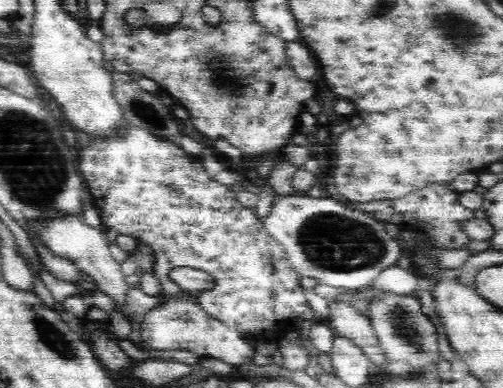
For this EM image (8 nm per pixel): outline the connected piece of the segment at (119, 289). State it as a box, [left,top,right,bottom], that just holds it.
[33,218,133,318]

